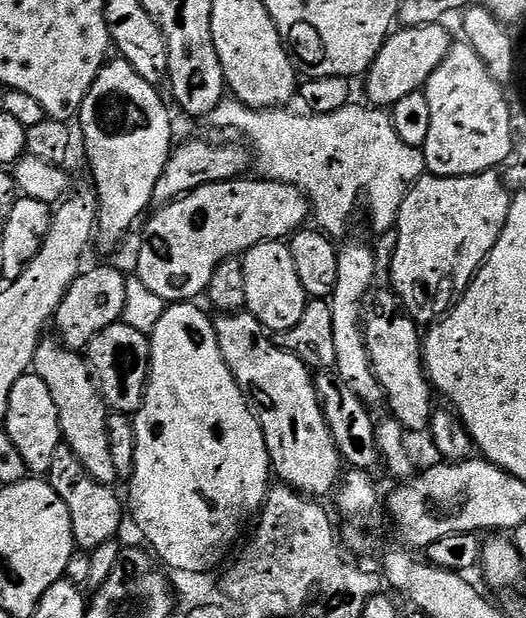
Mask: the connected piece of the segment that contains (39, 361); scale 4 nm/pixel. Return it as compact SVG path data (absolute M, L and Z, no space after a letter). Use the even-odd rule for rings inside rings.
M45 337L37 346L31 371L32 374L41 378L43 385L47 385L47 389L51 392L51 401L55 401L64 446L70 447L75 453L75 457L79 457L79 461L83 461L83 469L87 469L87 473L91 473L91 477L95 477L95 481L110 485L116 484L118 478L115 473L115 460L111 458L111 449L109 448L109 416L111 412L97 389L97 380L93 378L93 372L89 370L88 358L84 354L66 349L56 338Z

